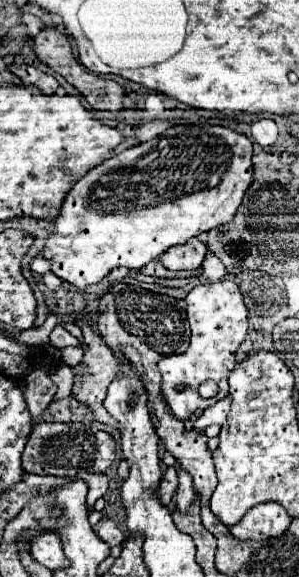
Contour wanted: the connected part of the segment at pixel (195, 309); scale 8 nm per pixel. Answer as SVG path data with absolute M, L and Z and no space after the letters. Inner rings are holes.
M221 280L213 284L195 286L187 298L187 314L191 326L191 344L189 350L181 356L167 356L159 362L159 372L163 376L163 396L171 406L171 412L179 420L187 420L195 410L205 410L213 406L217 400L225 398L229 392L229 372L235 368L235 350L247 336L247 310L243 304L243 296L239 286L231 280ZM205 380L215 380L219 384L219 394L211 400L199 396L199 386ZM185 384L183 392L177 392L175 386Z

